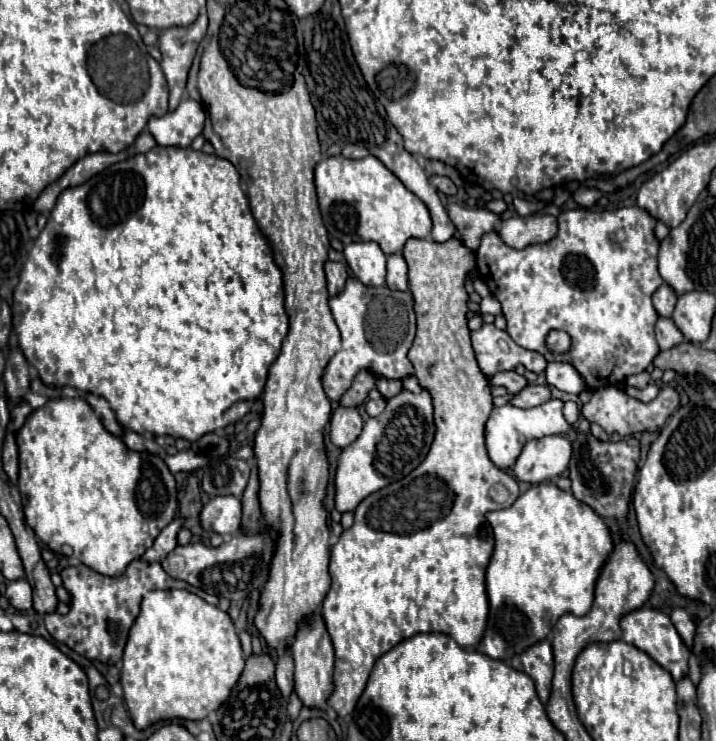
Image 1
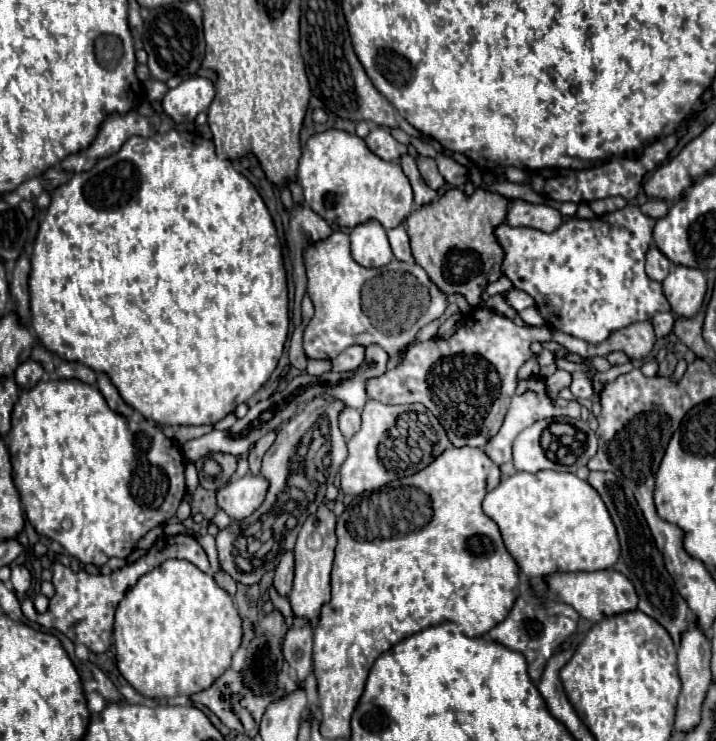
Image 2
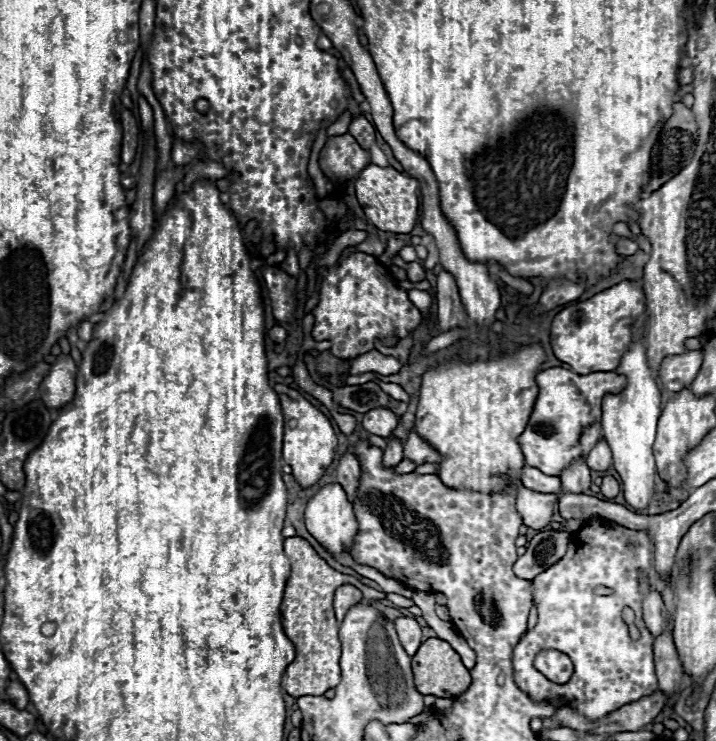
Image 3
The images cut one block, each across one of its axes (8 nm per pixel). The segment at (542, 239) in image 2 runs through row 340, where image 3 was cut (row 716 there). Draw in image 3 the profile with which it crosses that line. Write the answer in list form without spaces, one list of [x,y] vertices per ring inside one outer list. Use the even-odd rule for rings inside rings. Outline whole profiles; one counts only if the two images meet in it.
[[[602,518],[592,520],[574,532],[566,556],[532,580],[538,622],[514,648],[512,662],[516,684],[534,700],[550,702],[560,696],[568,706],[590,720],[600,720],[624,704],[652,694],[658,688],[658,682],[654,668],[648,668],[648,632],[642,620],[642,592],[638,584],[640,570],[648,574],[656,590],[664,588],[664,582],[652,568],[652,540],[646,532],[628,530]],[[600,586],[614,590],[614,594],[596,594],[594,590]],[[624,606],[630,606],[636,612],[636,626],[640,630],[638,640],[628,636],[628,626],[622,620]],[[544,648],[560,650],[574,662],[574,674],[566,684],[554,684],[534,668],[534,656]]]

